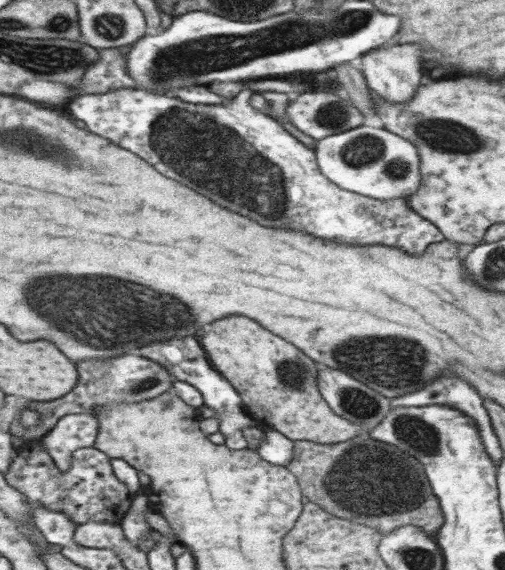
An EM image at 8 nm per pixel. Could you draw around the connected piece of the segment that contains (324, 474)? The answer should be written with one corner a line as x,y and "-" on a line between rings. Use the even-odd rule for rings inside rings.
359,434
357,439
334,444
294,441
292,448
293,459
287,469
297,475
305,497
320,504
326,512
373,527
383,535
412,523
427,535
435,535
444,525
444,511
425,477
423,465
399,447
-
379,443
381,447
389,447
389,455
381,455

